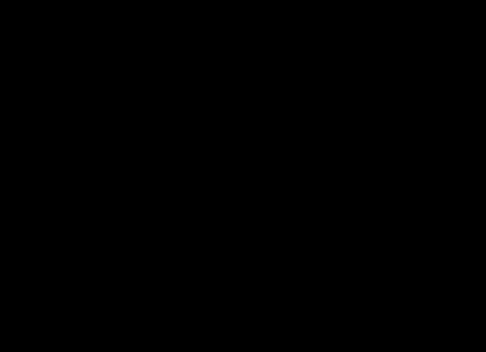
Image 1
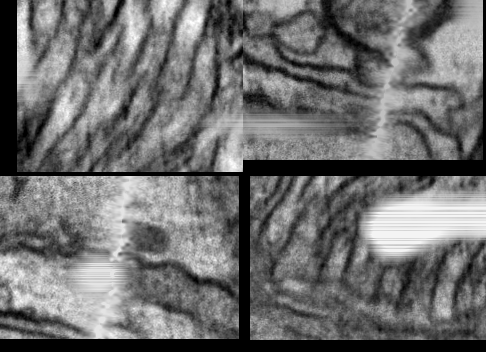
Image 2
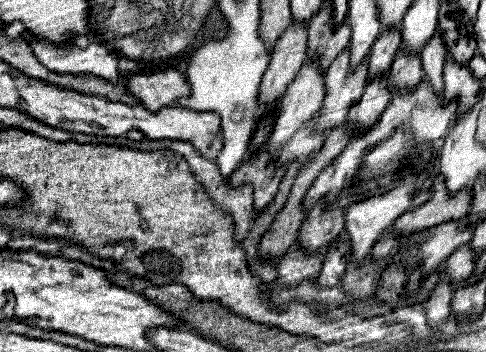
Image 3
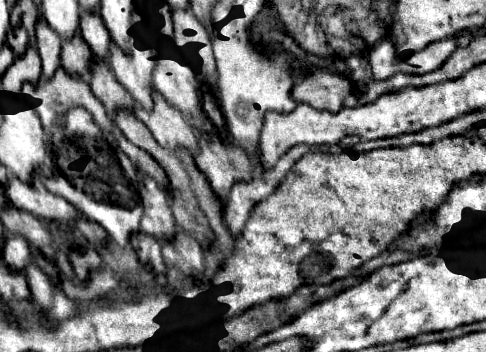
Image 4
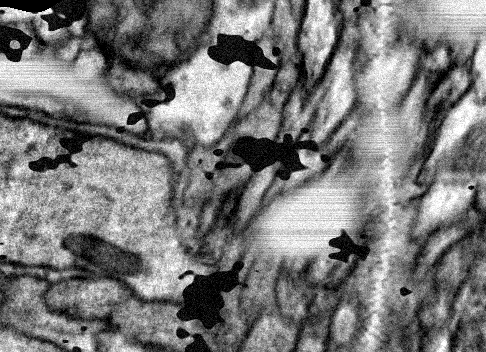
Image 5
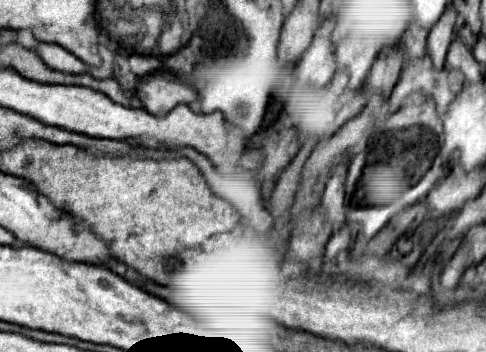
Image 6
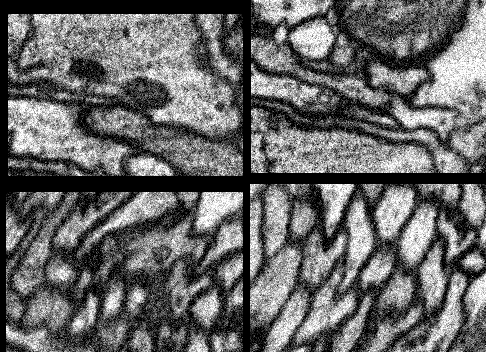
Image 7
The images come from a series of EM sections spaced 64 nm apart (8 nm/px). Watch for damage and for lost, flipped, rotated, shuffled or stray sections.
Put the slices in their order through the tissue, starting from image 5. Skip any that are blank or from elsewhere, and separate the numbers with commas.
5, 7, 2, 3, 4, 6

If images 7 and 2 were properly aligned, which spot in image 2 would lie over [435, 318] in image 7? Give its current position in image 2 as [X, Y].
[203, 123]

